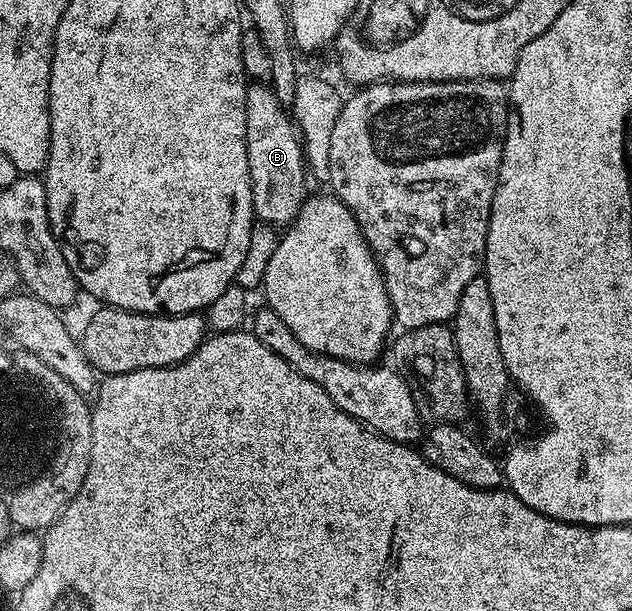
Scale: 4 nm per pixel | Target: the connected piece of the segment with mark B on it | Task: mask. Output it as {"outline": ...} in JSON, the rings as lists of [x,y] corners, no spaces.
{"outline":[[[266,84],[249,85],[246,96],[246,152],[250,166],[250,186],[252,187],[252,211],[255,219],[261,224],[287,226],[300,213],[310,189],[304,183],[309,183],[310,176],[304,163],[303,143],[297,127],[287,112],[285,105],[278,102],[271,87]]]}

